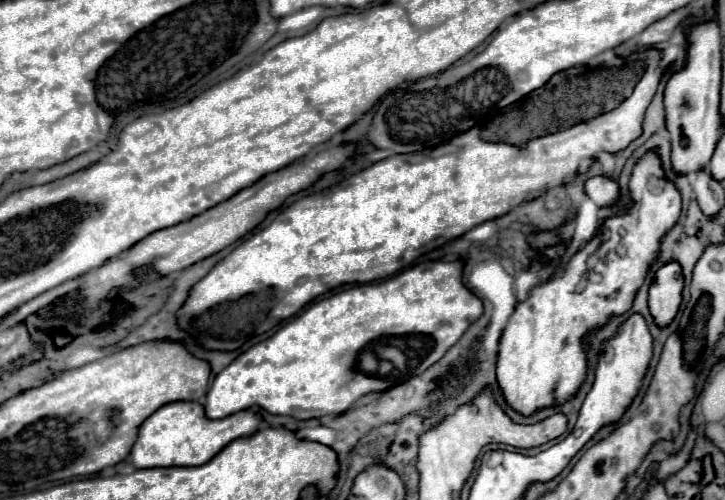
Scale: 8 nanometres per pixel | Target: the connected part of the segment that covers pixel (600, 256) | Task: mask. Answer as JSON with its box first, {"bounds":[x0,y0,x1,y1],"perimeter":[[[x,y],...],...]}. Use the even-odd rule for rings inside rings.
{"bounds":[497,151,681,417],"perimeter":[[[649,151],[639,159],[629,187],[633,195],[631,211],[627,215],[607,219],[603,225],[605,235],[599,239],[597,247],[591,247],[589,243],[585,249],[571,257],[561,275],[537,285],[527,301],[515,307],[507,327],[503,329],[497,355],[497,383],[507,405],[523,417],[529,417],[545,407],[563,405],[575,397],[587,377],[587,345],[583,343],[583,337],[595,329],[605,327],[613,315],[623,315],[633,307],[633,299],[643,285],[649,267],[657,261],[663,237],[679,219],[681,195],[673,183],[665,179],[657,153]]]}

